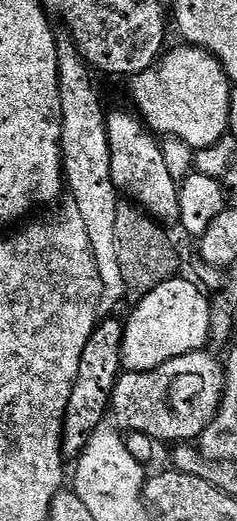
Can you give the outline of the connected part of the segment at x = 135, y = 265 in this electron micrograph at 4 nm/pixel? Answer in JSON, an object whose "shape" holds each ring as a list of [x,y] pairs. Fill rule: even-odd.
{"shape":[[[121,199],[117,205],[116,224],[113,229],[123,286],[128,292],[147,297],[166,279],[176,278],[181,257],[176,245],[161,223],[130,200]]]}

